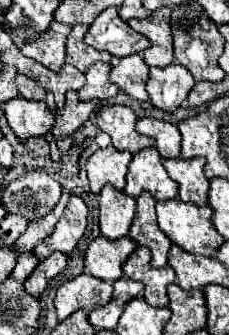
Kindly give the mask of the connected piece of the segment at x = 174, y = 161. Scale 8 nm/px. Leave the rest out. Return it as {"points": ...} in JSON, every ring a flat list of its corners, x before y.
{"points":[[168,158,164,160,168,176,178,184,178,196,182,202,196,206,208,204,210,182,204,178,204,158]]}

